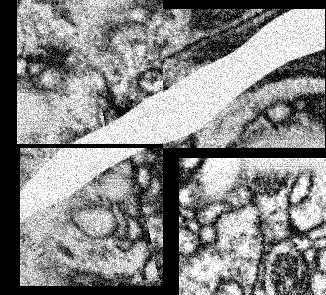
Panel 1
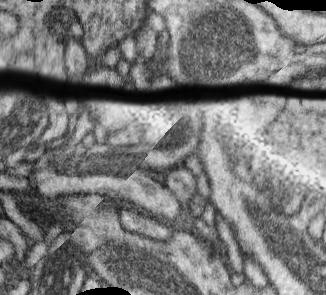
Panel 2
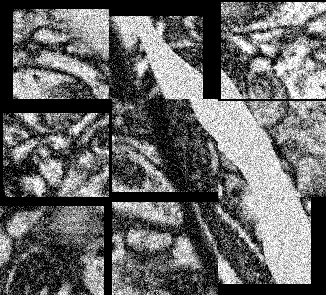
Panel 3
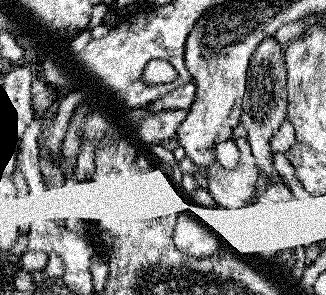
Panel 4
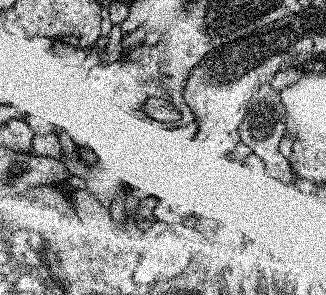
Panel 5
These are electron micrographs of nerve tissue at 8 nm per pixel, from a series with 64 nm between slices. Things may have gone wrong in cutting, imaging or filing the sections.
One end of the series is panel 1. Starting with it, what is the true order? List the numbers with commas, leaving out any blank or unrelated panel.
1, 5, 4, 2, 3

